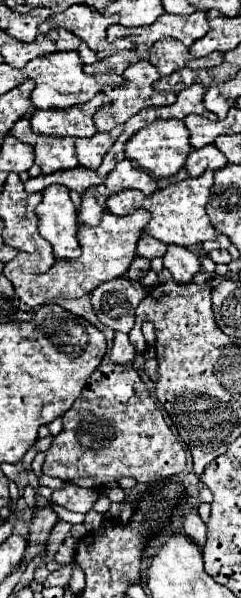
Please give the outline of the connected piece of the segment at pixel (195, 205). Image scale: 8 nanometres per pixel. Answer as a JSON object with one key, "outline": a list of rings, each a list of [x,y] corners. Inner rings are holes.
{"outline":[[[205,171],[199,177],[187,177],[183,181],[171,183],[165,189],[157,189],[151,195],[139,193],[137,189],[127,189],[127,191],[119,191],[113,193],[107,199],[107,209],[111,209],[111,213],[115,215],[127,215],[133,209],[147,209],[151,213],[151,221],[147,223],[145,231],[149,235],[153,235],[155,239],[171,245],[195,245],[195,243],[203,243],[203,241],[211,241],[215,239],[215,229],[209,223],[209,217],[205,213],[205,205],[209,201],[209,189],[213,185],[213,171]]]}

